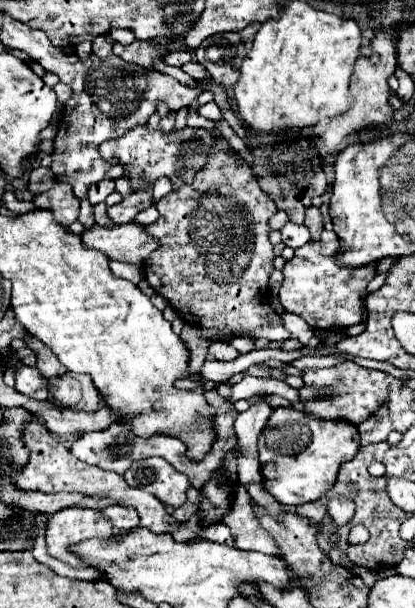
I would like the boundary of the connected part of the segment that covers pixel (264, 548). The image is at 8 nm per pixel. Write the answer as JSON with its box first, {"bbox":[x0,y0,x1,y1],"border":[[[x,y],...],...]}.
{"bbox":[223,485,281,557],"border":[[[237,485],[237,499],[231,511],[223,517],[223,523],[229,525],[237,549],[281,557],[281,549],[277,549],[273,537],[261,527],[257,517],[253,517],[253,501],[249,493],[239,485]]]}

